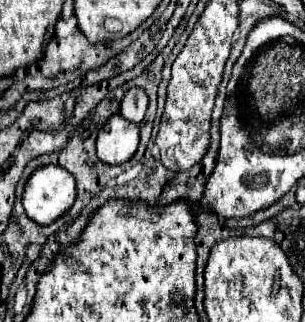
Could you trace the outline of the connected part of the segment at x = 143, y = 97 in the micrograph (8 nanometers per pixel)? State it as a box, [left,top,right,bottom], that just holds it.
[121,88,149,124]

